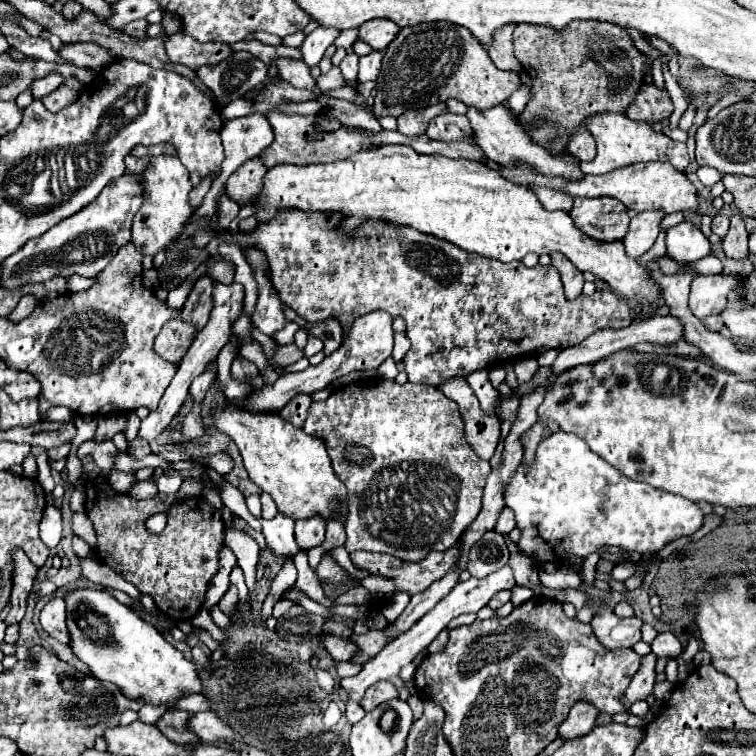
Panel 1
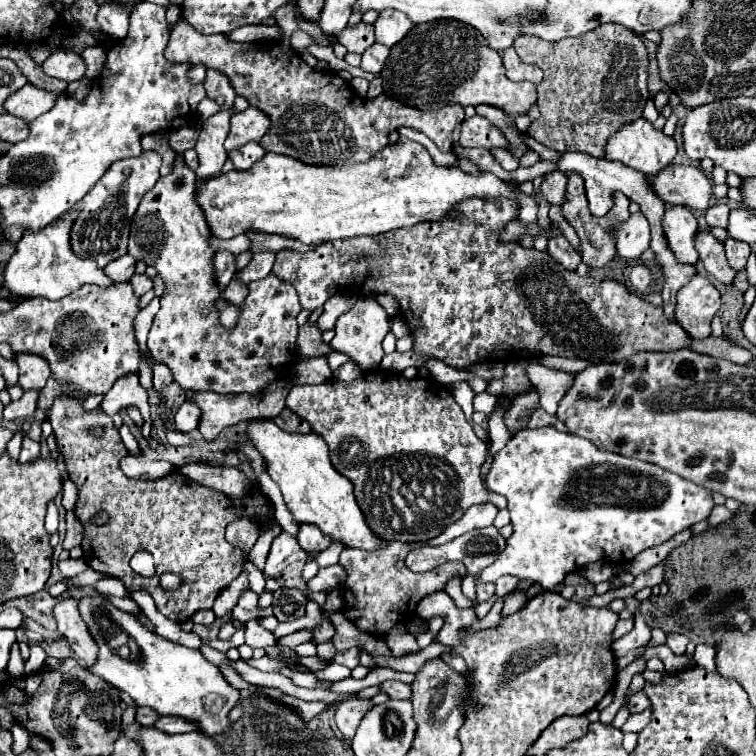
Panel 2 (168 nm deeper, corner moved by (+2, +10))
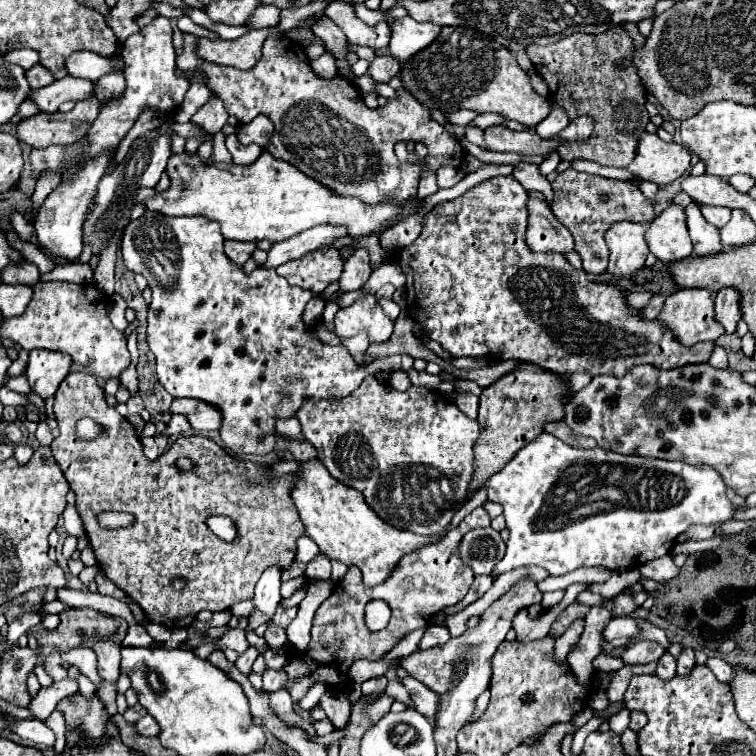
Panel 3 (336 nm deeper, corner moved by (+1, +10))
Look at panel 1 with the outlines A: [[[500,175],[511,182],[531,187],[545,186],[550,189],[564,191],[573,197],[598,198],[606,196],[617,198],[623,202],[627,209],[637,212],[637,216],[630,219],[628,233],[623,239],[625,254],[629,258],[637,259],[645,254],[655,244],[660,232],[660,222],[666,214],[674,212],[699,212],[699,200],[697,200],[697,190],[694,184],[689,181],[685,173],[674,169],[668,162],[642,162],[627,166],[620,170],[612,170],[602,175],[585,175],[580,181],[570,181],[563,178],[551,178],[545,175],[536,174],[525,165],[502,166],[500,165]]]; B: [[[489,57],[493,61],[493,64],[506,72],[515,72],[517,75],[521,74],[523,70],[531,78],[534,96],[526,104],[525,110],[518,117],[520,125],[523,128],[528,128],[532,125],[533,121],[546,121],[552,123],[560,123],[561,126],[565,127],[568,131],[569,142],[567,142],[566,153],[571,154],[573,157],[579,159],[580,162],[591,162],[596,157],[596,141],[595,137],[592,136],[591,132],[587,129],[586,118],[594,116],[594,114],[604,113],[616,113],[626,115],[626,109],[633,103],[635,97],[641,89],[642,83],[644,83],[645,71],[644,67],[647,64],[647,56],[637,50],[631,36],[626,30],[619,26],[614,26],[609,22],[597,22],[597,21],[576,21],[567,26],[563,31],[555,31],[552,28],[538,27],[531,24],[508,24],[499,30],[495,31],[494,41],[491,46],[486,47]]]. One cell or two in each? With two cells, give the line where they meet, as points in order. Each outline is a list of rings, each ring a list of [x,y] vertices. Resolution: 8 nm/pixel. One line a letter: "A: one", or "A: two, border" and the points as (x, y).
A: two, border (638, 213), (644, 210), (659, 209), (665, 214)
B: two, border (515, 25), (512, 32), (513, 55), (523, 69)

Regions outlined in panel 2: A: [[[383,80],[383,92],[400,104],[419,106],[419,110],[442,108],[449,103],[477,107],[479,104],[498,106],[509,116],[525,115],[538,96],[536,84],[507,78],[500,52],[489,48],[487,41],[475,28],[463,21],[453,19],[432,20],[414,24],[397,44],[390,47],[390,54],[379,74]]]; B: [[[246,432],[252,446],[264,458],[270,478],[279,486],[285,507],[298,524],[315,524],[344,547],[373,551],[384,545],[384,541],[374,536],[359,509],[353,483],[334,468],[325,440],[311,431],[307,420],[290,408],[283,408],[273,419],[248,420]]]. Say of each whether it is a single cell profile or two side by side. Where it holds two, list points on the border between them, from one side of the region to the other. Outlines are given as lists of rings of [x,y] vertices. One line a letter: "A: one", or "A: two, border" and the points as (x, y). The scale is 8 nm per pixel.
A: one
B: two, border (272, 421), (282, 429), (289, 431), (310, 431)

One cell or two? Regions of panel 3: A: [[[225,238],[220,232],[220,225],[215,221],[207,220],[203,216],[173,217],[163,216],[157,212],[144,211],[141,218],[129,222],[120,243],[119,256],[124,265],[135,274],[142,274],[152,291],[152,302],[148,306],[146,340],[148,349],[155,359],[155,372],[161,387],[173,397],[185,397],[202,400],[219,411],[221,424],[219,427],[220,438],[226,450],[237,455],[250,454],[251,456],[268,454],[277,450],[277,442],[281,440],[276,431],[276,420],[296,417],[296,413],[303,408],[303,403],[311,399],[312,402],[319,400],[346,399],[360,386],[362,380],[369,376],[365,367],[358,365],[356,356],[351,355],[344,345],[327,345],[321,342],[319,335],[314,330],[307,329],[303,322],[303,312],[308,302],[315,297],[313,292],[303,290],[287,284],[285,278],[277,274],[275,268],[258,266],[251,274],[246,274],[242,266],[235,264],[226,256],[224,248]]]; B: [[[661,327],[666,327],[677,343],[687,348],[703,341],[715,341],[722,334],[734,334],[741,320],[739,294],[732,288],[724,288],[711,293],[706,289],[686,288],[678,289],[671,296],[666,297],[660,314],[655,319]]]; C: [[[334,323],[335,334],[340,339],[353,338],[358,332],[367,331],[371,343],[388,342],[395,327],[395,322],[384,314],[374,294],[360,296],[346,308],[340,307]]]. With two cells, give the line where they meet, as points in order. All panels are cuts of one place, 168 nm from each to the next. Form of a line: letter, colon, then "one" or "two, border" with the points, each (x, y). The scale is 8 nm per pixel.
A: one
B: two, border (715, 295), (714, 318), (725, 332)
C: one

